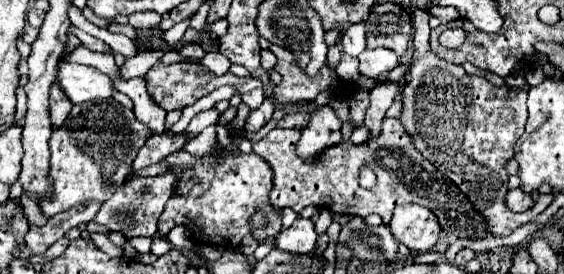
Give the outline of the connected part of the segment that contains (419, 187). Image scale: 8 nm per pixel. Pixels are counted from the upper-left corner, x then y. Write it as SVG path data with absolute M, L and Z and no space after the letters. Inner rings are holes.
M386 118L384 128L378 140L354 146L350 142L340 142L332 150L326 150L318 156L316 162L306 164L296 156L294 144L300 140L300 130L284 130L274 128L262 140L254 142L254 152L262 156L272 168L272 192L268 202L274 208L292 208L296 214L302 212L306 206L326 208L336 214L346 216L362 216L378 214L384 224L390 222L392 212L398 204L414 202L430 208L436 216L440 226L458 238L486 238L486 224L482 216L474 210L470 200L452 184L444 174L440 174L416 148L412 148L412 140L400 120ZM362 166L370 166L378 178L378 184L372 190L364 190L358 186L358 174Z

